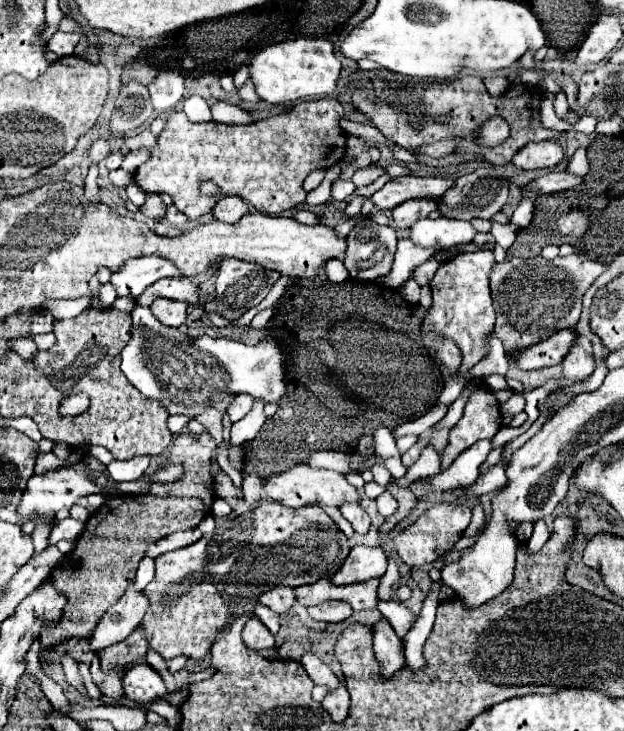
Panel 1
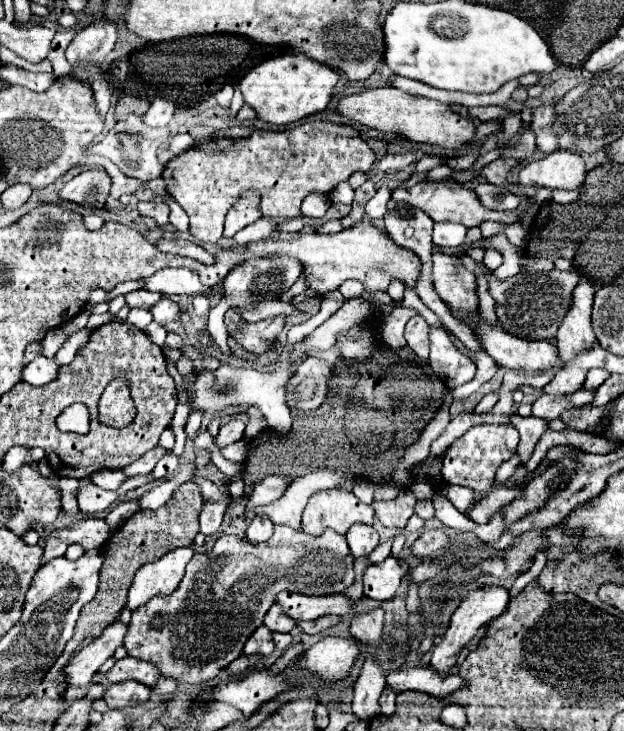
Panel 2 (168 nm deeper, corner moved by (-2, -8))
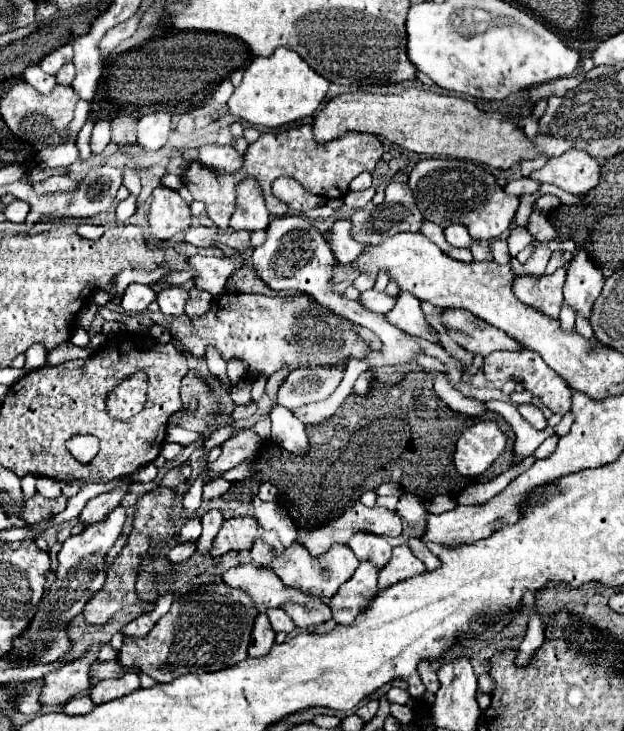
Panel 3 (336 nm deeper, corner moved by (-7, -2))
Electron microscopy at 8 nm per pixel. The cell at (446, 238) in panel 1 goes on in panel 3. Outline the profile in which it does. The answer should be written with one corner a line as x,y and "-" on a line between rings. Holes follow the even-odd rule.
459,224
447,226
445,228
445,238
451,246
457,246
457,248
469,248
469,244
473,242
473,238
465,230
465,226
459,226

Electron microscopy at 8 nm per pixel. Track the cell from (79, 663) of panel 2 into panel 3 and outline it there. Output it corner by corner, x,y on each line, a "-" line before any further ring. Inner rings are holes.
95,644
81,660
69,662
61,670
47,674
39,702
43,706
65,706
71,698
85,694
91,688
89,668
97,660
99,648
101,644

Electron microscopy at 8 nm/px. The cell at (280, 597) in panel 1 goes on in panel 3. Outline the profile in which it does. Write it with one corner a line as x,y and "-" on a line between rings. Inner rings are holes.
273,608
273,610
269,610
267,616
269,616
271,626
273,626
275,632
285,632
285,634
289,634
291,630
295,630
293,620
291,620
291,618
281,610
281,608

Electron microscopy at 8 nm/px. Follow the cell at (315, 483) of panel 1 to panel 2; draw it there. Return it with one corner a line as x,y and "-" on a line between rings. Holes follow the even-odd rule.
332,488
318,490
310,496
302,514
302,528
312,536
322,534
324,528
334,528
338,534
346,534
352,524
372,524
372,518
372,506
360,502
344,488

